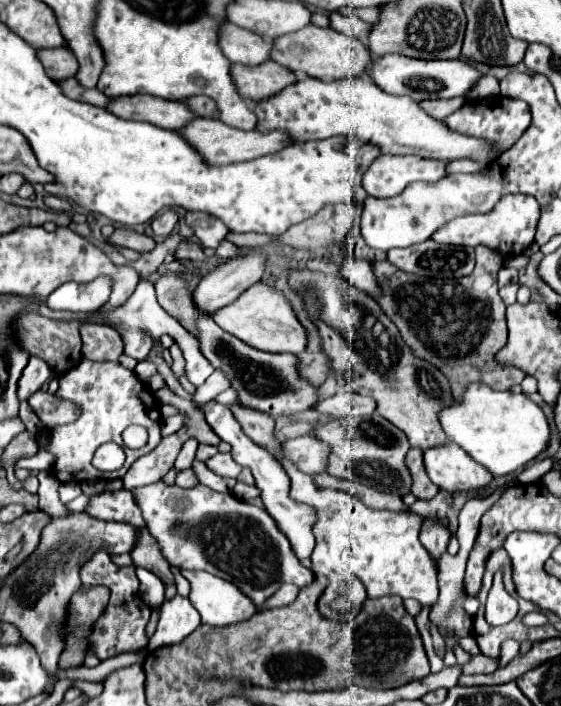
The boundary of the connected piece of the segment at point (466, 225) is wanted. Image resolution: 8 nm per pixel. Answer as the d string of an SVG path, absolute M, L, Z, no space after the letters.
M508 195L496 205L496 209L484 215L468 215L452 219L448 225L444 225L444 229L440 229L440 233L436 233L434 239L448 245L468 245L468 247L484 245L488 249L494 249L508 261L512 257L522 255L534 243L538 219L540 219L540 205L532 195Z

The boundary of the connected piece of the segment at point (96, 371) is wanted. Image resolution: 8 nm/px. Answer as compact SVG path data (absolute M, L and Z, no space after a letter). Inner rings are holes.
M82 359L76 369L70 369L60 377L60 387L56 397L64 401L72 401L80 409L80 417L68 425L56 425L46 433L44 449L54 455L52 471L60 481L88 481L88 479L122 479L130 465L140 457L150 453L160 443L160 405L156 403L154 395L150 393L150 403L144 403L140 391L148 391L148 387L136 377L134 371L124 369L120 363L96 363ZM128 425L144 425L148 429L148 443L142 449L128 449L122 441L122 431ZM114 441L124 447L126 463L122 469L112 473L102 473L92 467L92 457L102 443Z

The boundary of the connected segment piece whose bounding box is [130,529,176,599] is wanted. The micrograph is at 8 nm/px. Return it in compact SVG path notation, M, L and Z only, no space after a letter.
M140 529L138 545L136 545L136 549L130 555L132 555L136 567L144 567L144 569L152 571L154 575L158 575L164 581L166 599L172 599L176 595L176 581L174 581L172 565L162 557L158 541L152 539L146 529Z

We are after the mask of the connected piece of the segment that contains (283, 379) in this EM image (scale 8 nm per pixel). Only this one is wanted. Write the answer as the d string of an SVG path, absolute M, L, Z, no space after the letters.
M168 271L160 275L156 283L156 295L158 303L180 321L188 333L196 337L200 343L200 353L210 361L214 369L220 369L228 381L232 383L232 389L236 391L236 403L272 417L292 417L298 413L304 413L308 409L314 409L320 403L318 387L300 377L298 363L300 359L292 353L266 353L260 349L252 349L244 341L236 339L234 335L220 329L212 315L198 309L198 305L192 299L190 281L180 271Z

